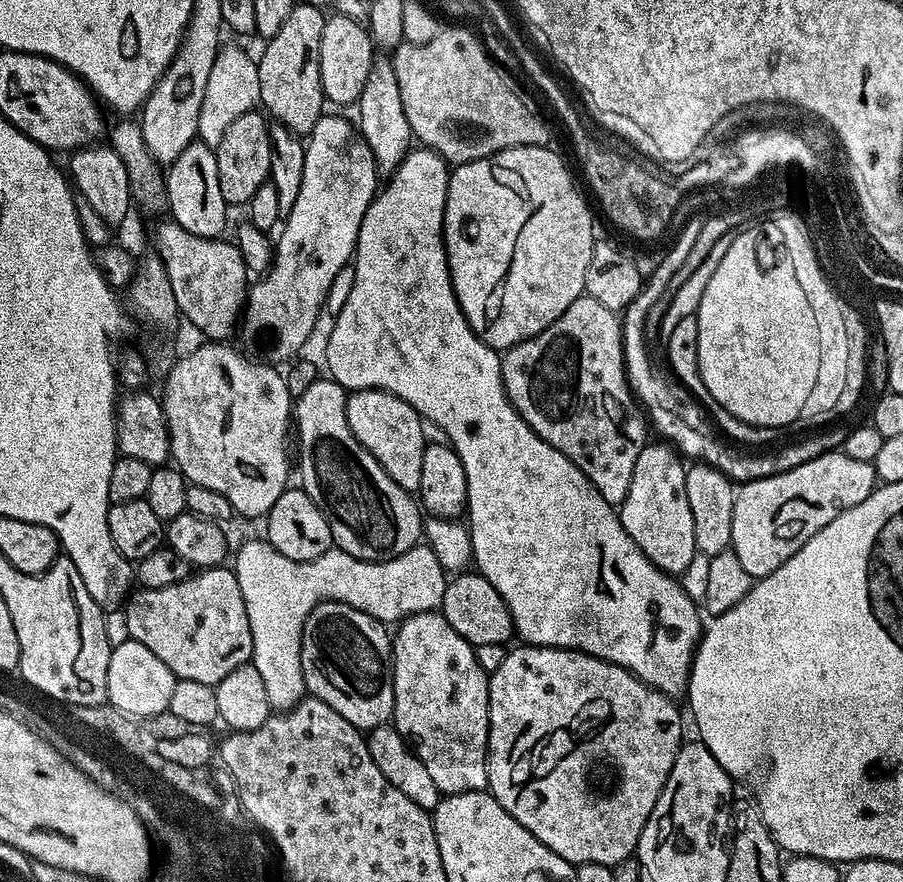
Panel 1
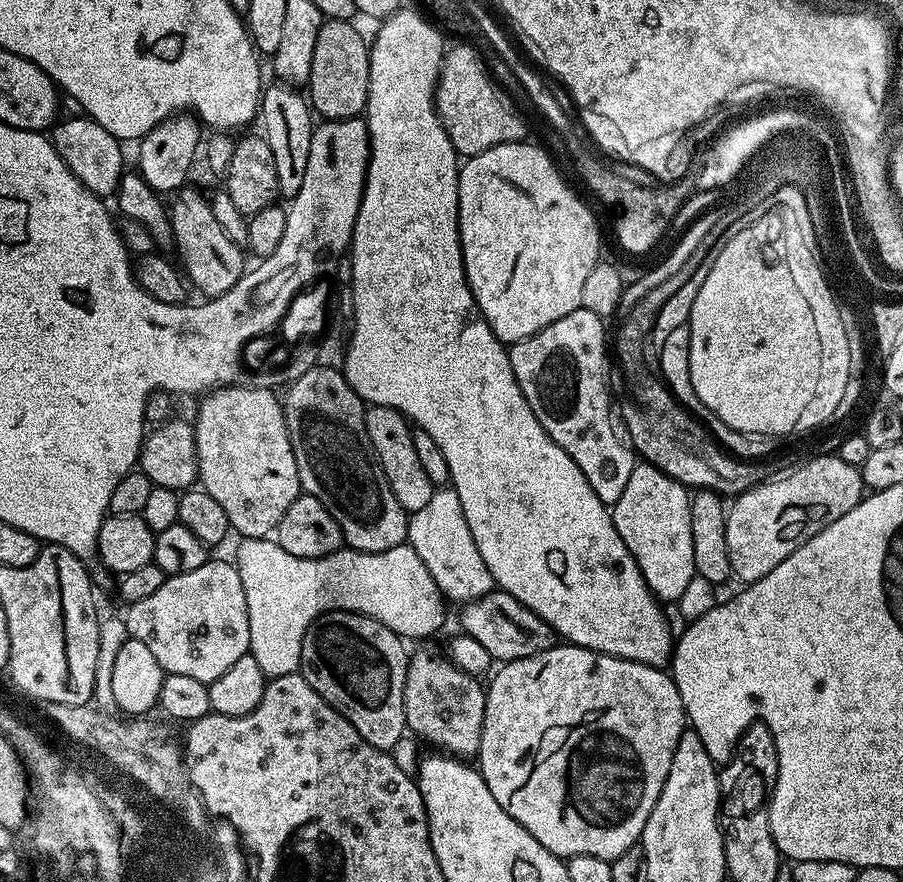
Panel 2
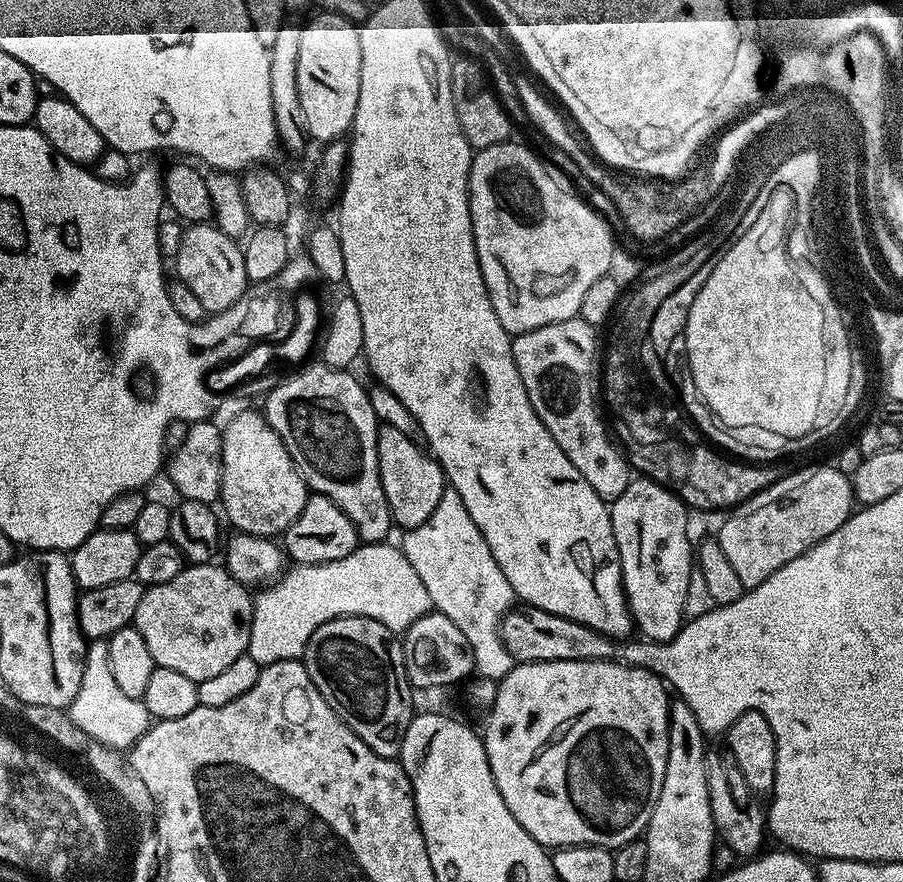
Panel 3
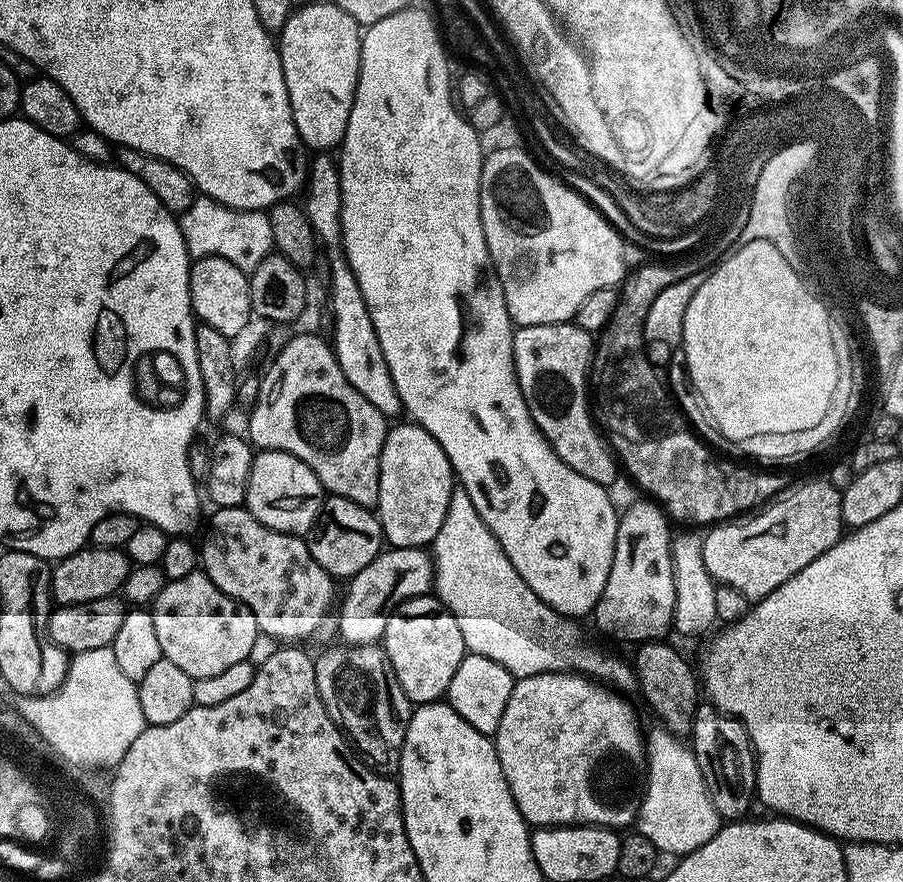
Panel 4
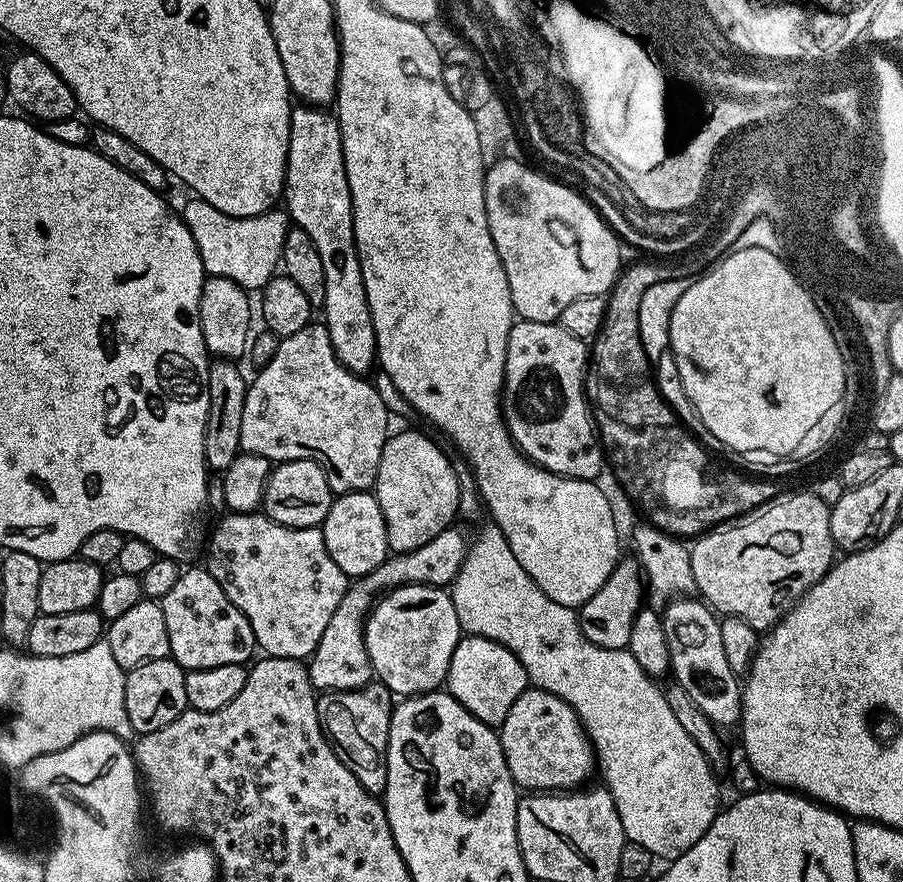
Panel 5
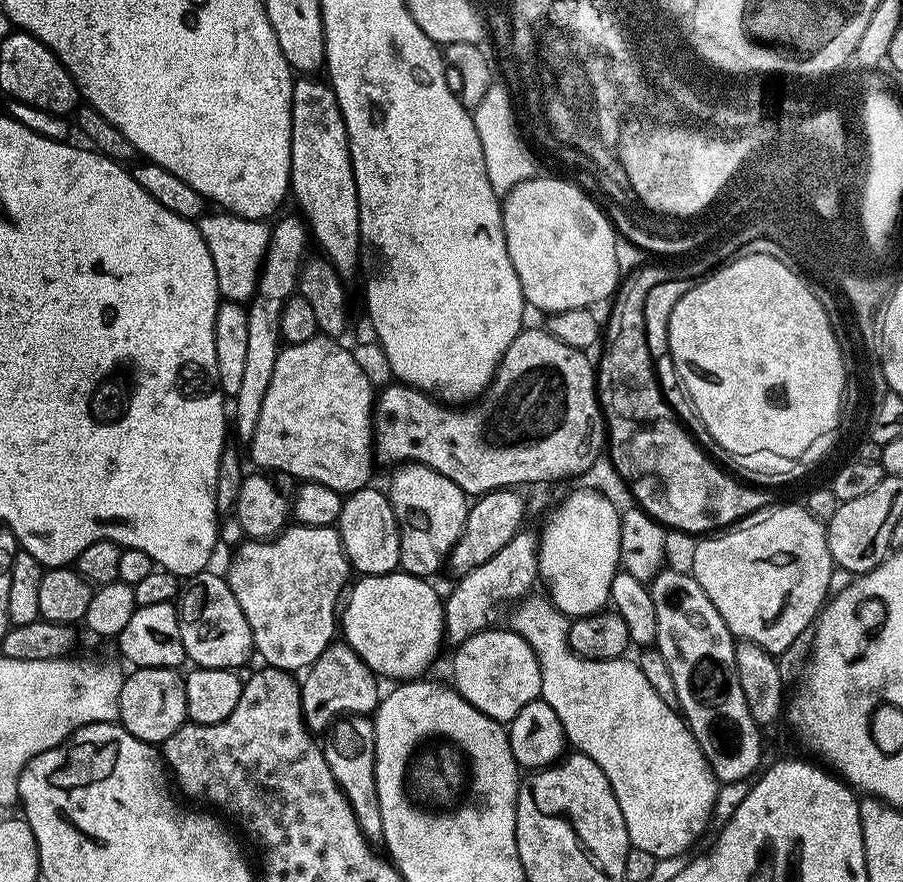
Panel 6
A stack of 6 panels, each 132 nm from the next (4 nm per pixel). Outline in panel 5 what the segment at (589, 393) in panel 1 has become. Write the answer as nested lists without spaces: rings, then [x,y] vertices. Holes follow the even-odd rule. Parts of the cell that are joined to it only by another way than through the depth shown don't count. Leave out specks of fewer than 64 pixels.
[[[517,319],[510,330],[506,346],[504,367],[504,391],[502,411],[508,425],[508,435],[521,452],[548,472],[568,476],[572,480],[597,479],[596,475],[606,468],[606,452],[600,442],[597,425],[586,399],[586,373],[590,359],[587,343],[567,332],[559,322],[530,322]]]

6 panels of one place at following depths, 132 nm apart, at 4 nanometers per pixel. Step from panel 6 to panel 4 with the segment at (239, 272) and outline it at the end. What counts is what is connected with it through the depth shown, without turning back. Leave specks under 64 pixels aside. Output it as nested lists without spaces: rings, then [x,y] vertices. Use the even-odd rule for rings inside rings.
[[[197,198],[184,212],[179,213],[182,238],[186,242],[189,256],[217,256],[234,262],[244,272],[251,274],[273,251],[270,220],[267,211],[251,212],[228,208],[216,200]]]

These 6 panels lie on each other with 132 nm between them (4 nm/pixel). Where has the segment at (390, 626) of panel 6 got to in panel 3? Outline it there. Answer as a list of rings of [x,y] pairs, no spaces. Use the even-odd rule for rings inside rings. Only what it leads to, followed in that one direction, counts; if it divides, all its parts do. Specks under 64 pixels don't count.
[[[433,610],[414,621],[403,633],[402,643],[406,674],[413,689],[440,688],[443,684],[467,681],[473,675],[472,651],[466,638],[462,638],[462,630],[458,630],[458,626],[441,612]]]

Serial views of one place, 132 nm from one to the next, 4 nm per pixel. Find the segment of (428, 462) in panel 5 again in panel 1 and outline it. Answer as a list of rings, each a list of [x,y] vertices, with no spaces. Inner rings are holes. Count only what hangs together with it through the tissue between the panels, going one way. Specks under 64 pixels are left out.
[[[358,388],[349,395],[346,402],[346,422],[362,442],[370,454],[390,474],[390,478],[402,490],[413,494],[419,493],[422,482],[422,454],[426,437],[424,437],[425,421],[402,398],[398,398],[389,392],[383,392],[381,388]]]

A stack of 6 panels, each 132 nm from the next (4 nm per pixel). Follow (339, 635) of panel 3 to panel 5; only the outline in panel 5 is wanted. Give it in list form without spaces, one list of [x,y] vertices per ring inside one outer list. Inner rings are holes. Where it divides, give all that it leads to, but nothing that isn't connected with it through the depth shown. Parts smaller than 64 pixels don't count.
[[[369,682],[363,688],[349,692],[325,692],[317,695],[316,709],[320,724],[335,749],[340,754],[340,759],[352,769],[354,778],[362,782],[362,786],[373,794],[383,793],[386,786],[386,770],[388,769],[388,739],[390,738],[390,718],[394,707],[393,693],[388,687],[379,682]]]

